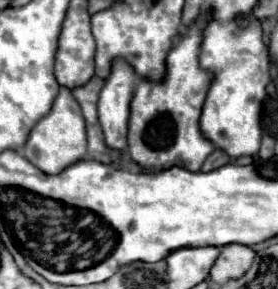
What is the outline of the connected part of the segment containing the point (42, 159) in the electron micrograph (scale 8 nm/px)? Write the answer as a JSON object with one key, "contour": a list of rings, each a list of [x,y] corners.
{"contour":[[[61,87],[59,95],[51,107],[51,111],[37,121],[37,125],[31,129],[27,143],[23,145],[21,153],[33,161],[43,173],[61,173],[61,169],[69,167],[73,161],[85,159],[87,153],[87,135],[85,135],[85,119],[81,115],[81,109],[71,95],[71,89]]]}

